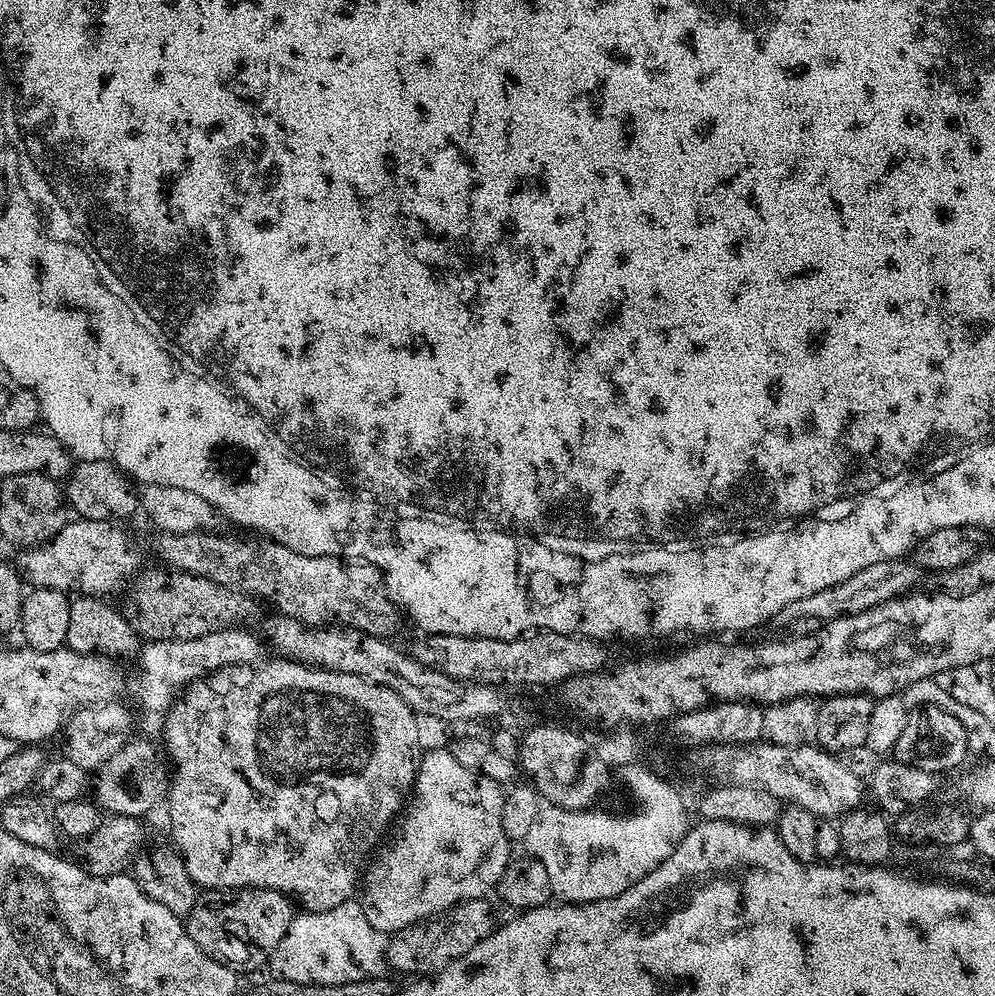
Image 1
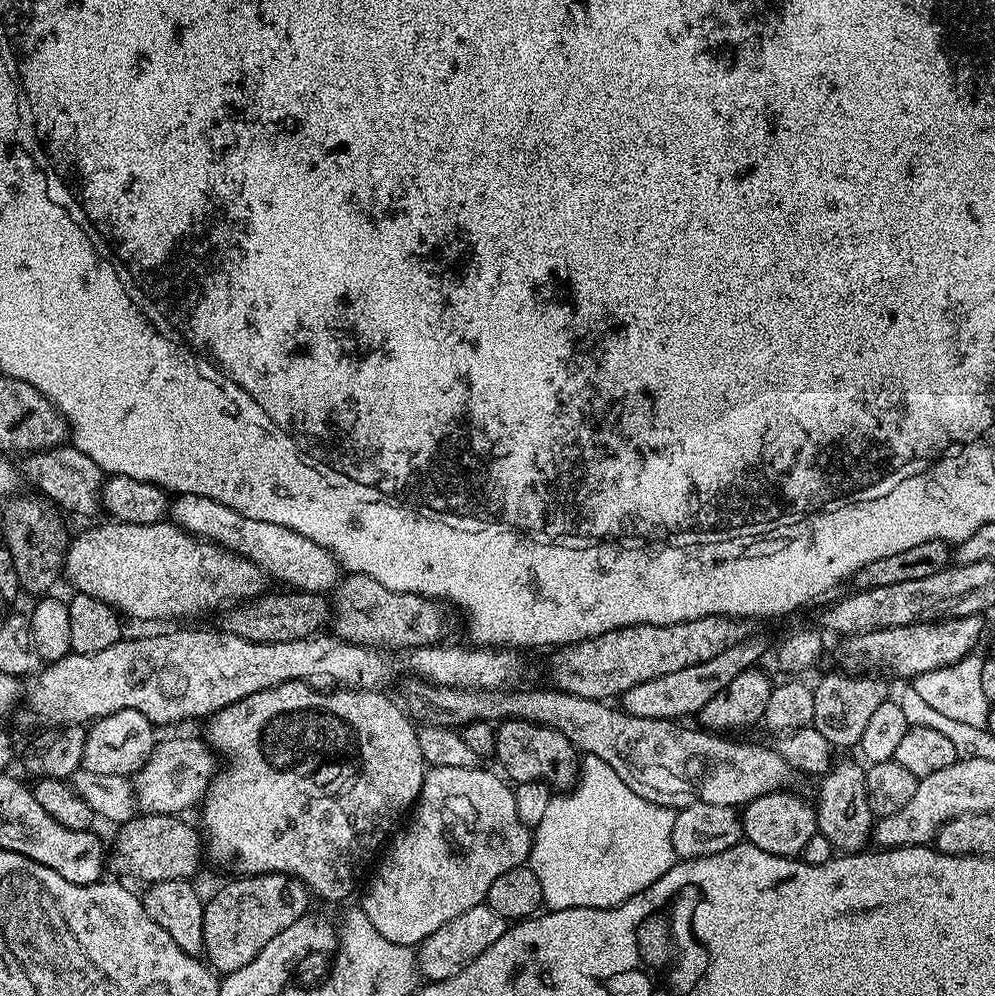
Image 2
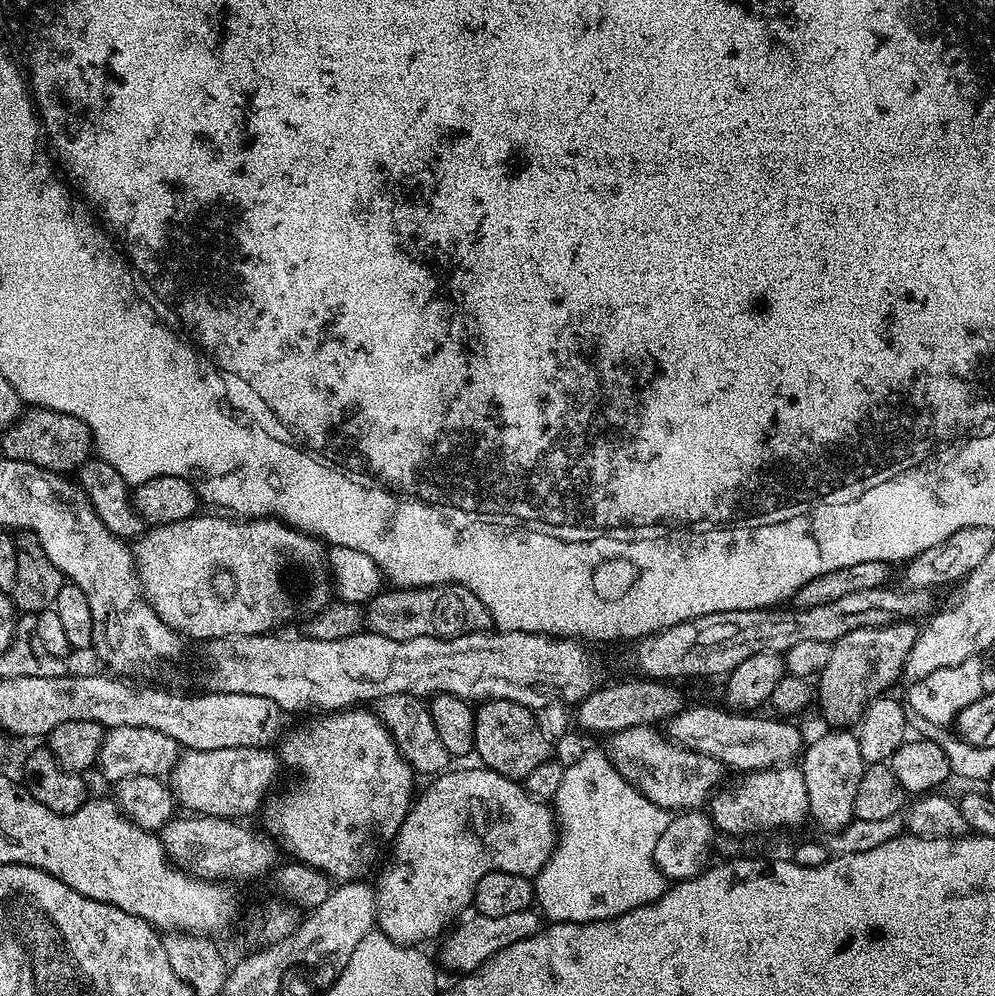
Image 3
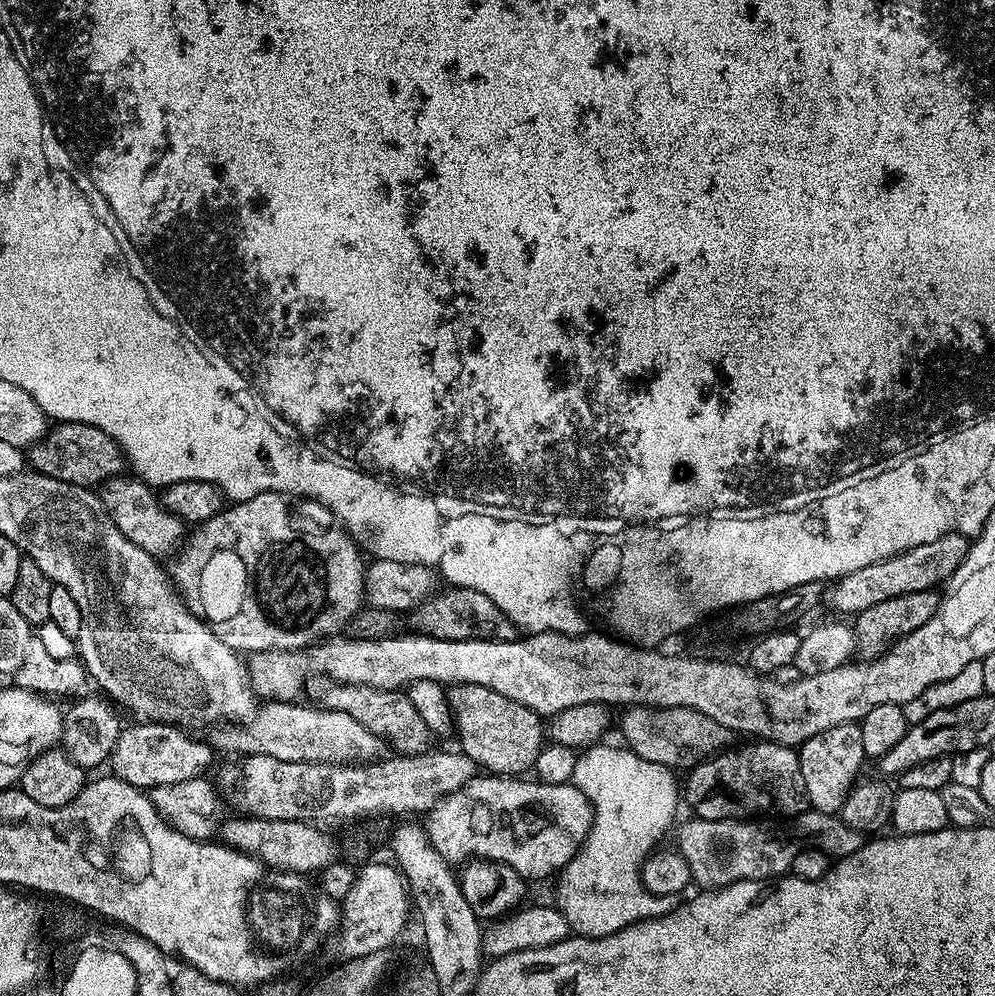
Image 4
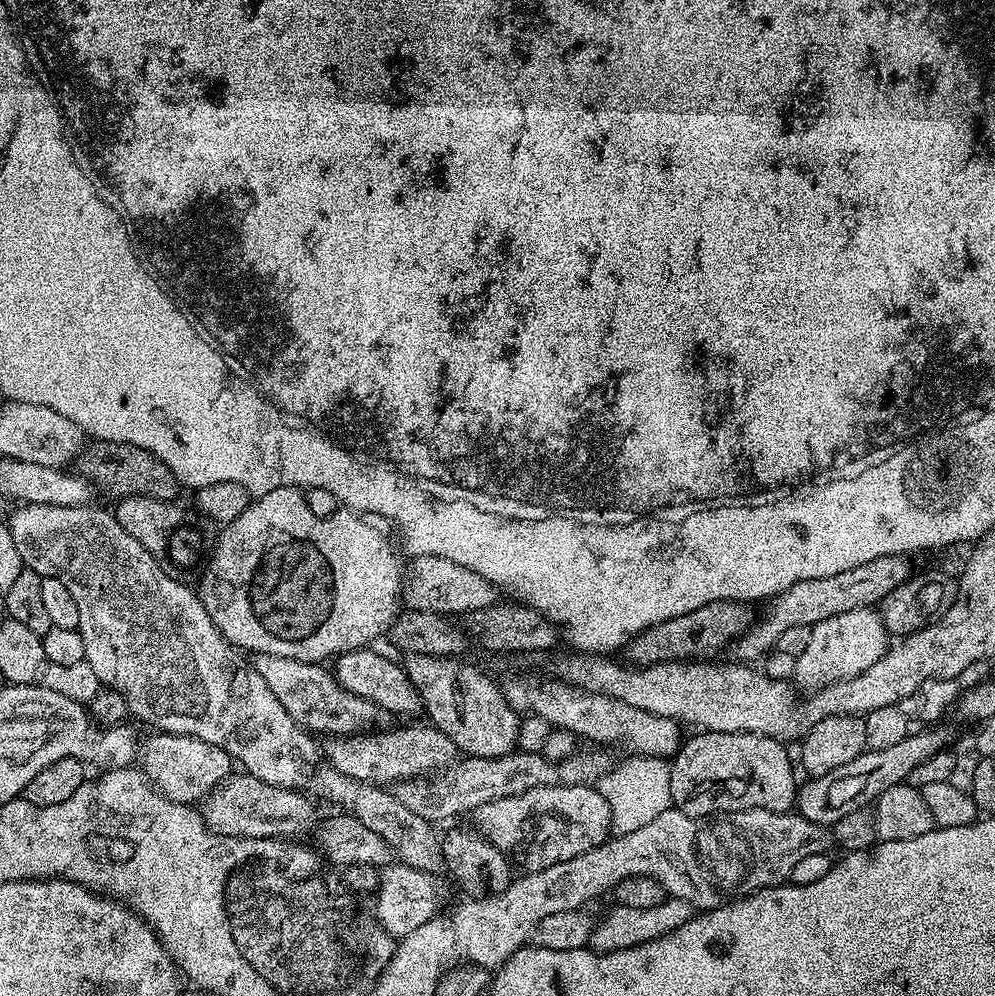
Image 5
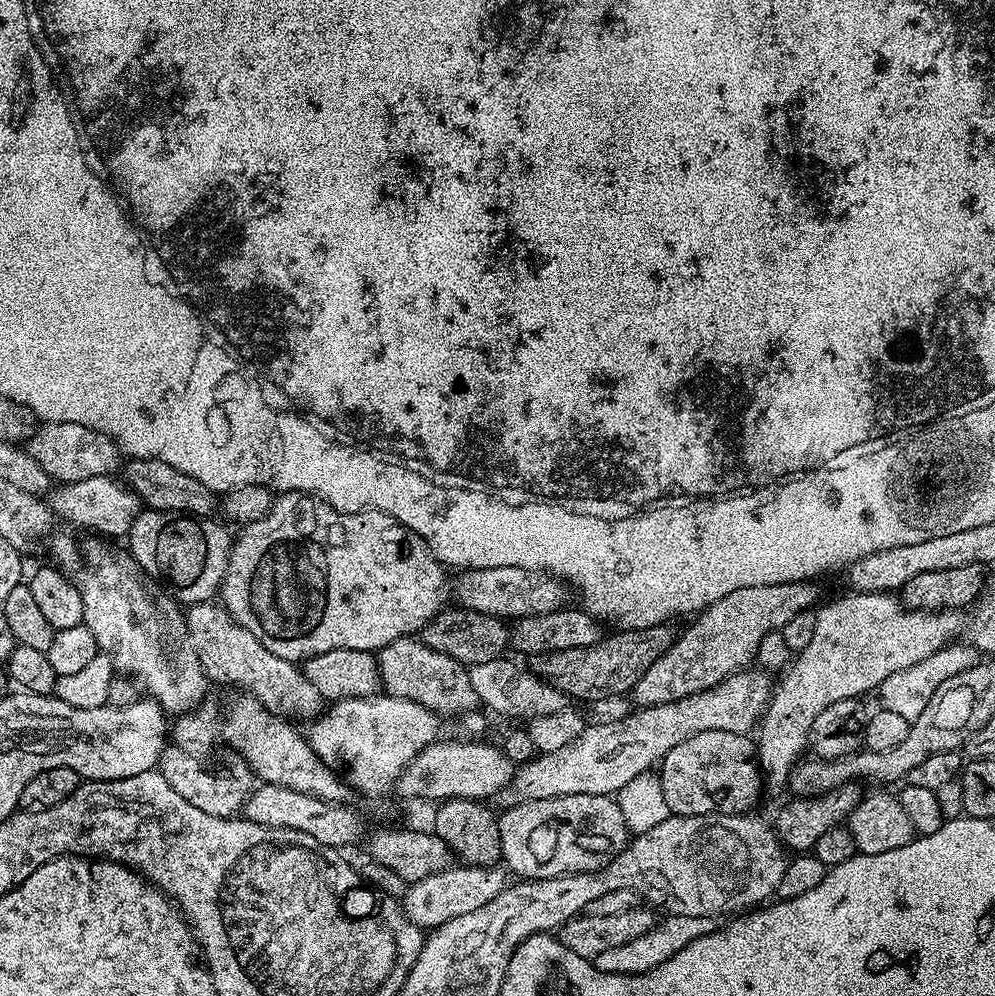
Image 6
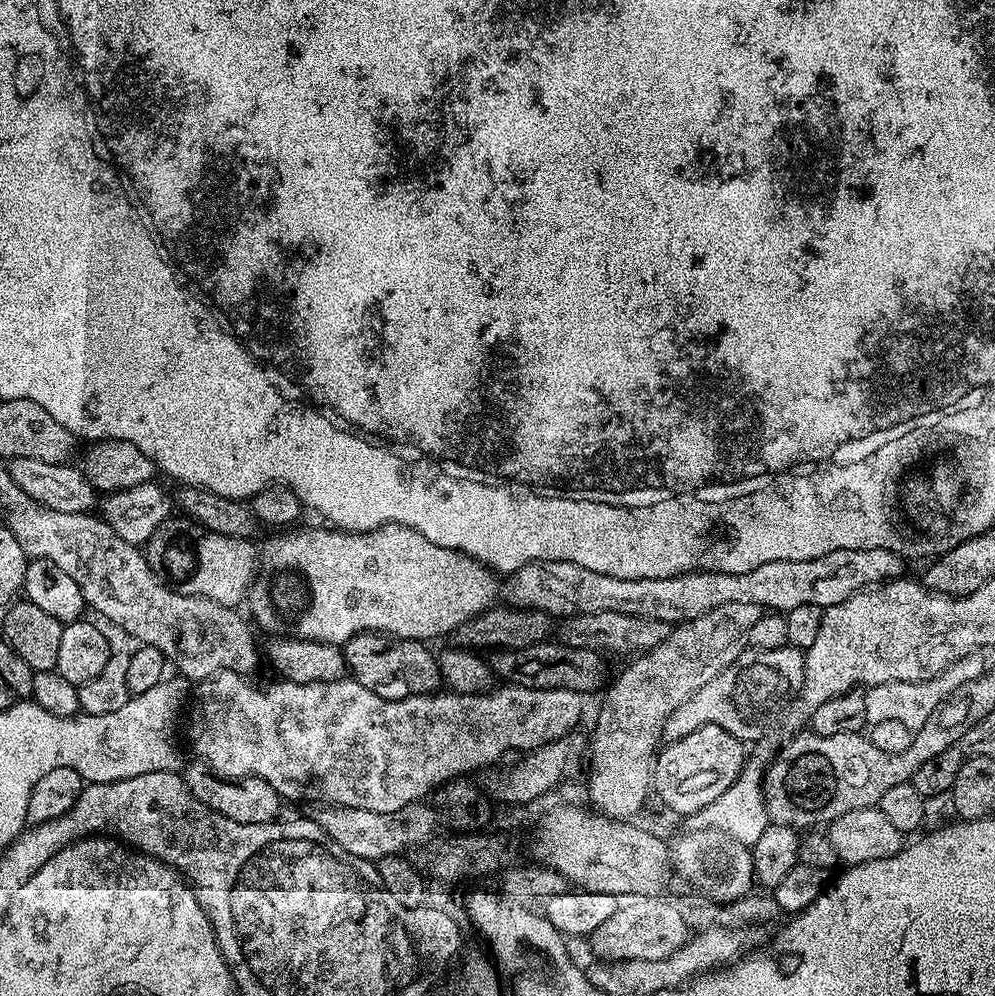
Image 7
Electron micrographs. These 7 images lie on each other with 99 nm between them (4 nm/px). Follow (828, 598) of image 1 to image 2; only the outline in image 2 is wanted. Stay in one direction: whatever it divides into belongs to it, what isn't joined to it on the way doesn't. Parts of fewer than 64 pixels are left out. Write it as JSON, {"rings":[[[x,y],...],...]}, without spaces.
{"rings":[[[751,637],[742,643],[736,643],[732,647],[722,650],[715,658],[697,666],[686,667],[683,670],[674,671],[673,674],[663,675],[662,678],[654,678],[649,682],[639,683],[620,697],[621,709],[632,717],[652,718],[654,720],[680,720],[692,714],[697,715],[702,706],[714,698],[718,691],[736,678],[742,670],[751,668],[760,662],[766,650],[765,642],[760,638]]]}

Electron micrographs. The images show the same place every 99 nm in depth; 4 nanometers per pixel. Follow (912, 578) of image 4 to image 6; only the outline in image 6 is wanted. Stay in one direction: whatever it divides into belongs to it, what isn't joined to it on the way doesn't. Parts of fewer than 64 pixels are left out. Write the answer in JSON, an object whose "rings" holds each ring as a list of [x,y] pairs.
{"rings":[[[795,580],[789,584],[746,586],[742,590],[734,590],[734,594],[726,594],[726,598],[718,598],[718,602],[699,613],[693,619],[696,621],[684,632],[681,631],[670,650],[660,655],[658,661],[646,670],[633,688],[632,698],[635,698],[639,707],[668,704],[690,694],[705,692],[733,673],[749,667],[755,661],[758,645],[766,634],[779,632],[786,622],[790,622],[790,618],[794,618],[794,614],[809,611],[817,603],[816,588],[812,584],[808,580]]]}

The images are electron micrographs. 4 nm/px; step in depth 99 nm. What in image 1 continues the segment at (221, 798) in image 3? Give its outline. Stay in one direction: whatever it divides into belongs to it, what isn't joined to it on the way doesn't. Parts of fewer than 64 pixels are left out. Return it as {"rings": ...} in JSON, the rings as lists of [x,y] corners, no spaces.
{"rings":[[[134,740],[98,769],[91,781],[90,792],[105,813],[144,818],[159,800],[161,803],[165,799],[170,783],[170,768],[165,753],[157,745],[156,749],[148,740]]]}

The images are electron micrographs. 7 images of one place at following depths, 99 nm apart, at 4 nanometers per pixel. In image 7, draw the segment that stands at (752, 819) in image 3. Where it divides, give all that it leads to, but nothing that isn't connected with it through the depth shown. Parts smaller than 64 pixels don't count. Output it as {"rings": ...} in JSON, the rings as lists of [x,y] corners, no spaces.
{"rings":[[[702,726],[698,730],[694,730],[694,734],[686,734],[686,738],[681,740],[673,739],[672,744],[665,743],[659,749],[658,755],[655,757],[653,766],[652,787],[655,795],[660,795],[660,800],[672,812],[677,812],[681,818],[692,816],[698,810],[702,810],[706,806],[710,806],[721,794],[727,790],[733,782],[735,782],[742,769],[746,759],[745,741],[734,738],[734,734],[730,734],[726,730],[722,730],[722,726]]]}

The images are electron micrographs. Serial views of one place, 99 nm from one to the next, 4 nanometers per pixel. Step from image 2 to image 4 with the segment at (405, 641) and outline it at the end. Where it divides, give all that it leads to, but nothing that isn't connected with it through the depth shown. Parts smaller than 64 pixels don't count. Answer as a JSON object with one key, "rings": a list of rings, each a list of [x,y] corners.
{"rings":[[[445,587],[426,597],[423,602],[407,613],[406,620],[412,623],[411,631],[421,636],[433,636],[443,640],[515,640],[518,628],[510,618],[478,590],[469,588]]]}

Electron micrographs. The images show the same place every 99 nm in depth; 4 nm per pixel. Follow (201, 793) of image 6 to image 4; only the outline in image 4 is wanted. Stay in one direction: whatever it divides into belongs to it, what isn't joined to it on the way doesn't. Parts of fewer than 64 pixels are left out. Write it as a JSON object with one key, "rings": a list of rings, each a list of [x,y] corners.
{"rings":[[[136,722],[140,724],[132,724],[123,729],[118,738],[118,742],[114,746],[110,757],[111,771],[118,778],[122,778],[126,782],[130,782],[130,786],[141,790],[151,790],[154,786],[168,786],[174,782],[186,782],[192,780],[195,776],[206,772],[208,763],[211,762],[214,752],[207,743],[195,740],[192,736],[187,736],[183,727],[175,724],[165,724],[163,722]]]}

